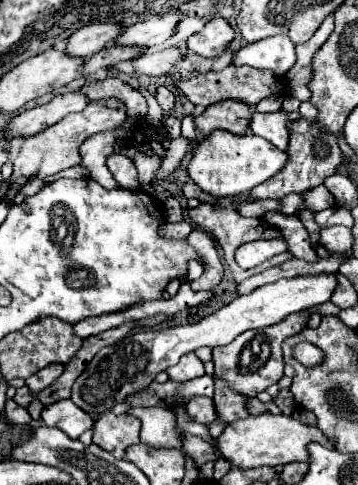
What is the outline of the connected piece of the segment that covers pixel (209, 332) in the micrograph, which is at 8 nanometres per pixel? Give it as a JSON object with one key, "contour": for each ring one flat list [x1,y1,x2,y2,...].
{"contour":[[335,272,317,274,317,276,283,278,273,284,265,284,253,290,251,294,235,298,229,306,205,316,199,322,193,322,187,326,171,326,163,330,143,330,143,332,129,334,123,340,111,346,105,346,103,350,95,354,95,358,85,366,85,370,79,374,79,378,71,386,71,400,89,416,97,418,109,412,117,402,123,402,127,396,139,390,145,390,159,372,167,370,169,366,175,366,181,356,195,352,201,346,209,346,209,348,225,346,245,330,265,328,285,320,293,312,301,312,317,304,323,304,331,298,335,288,337,288]]}

